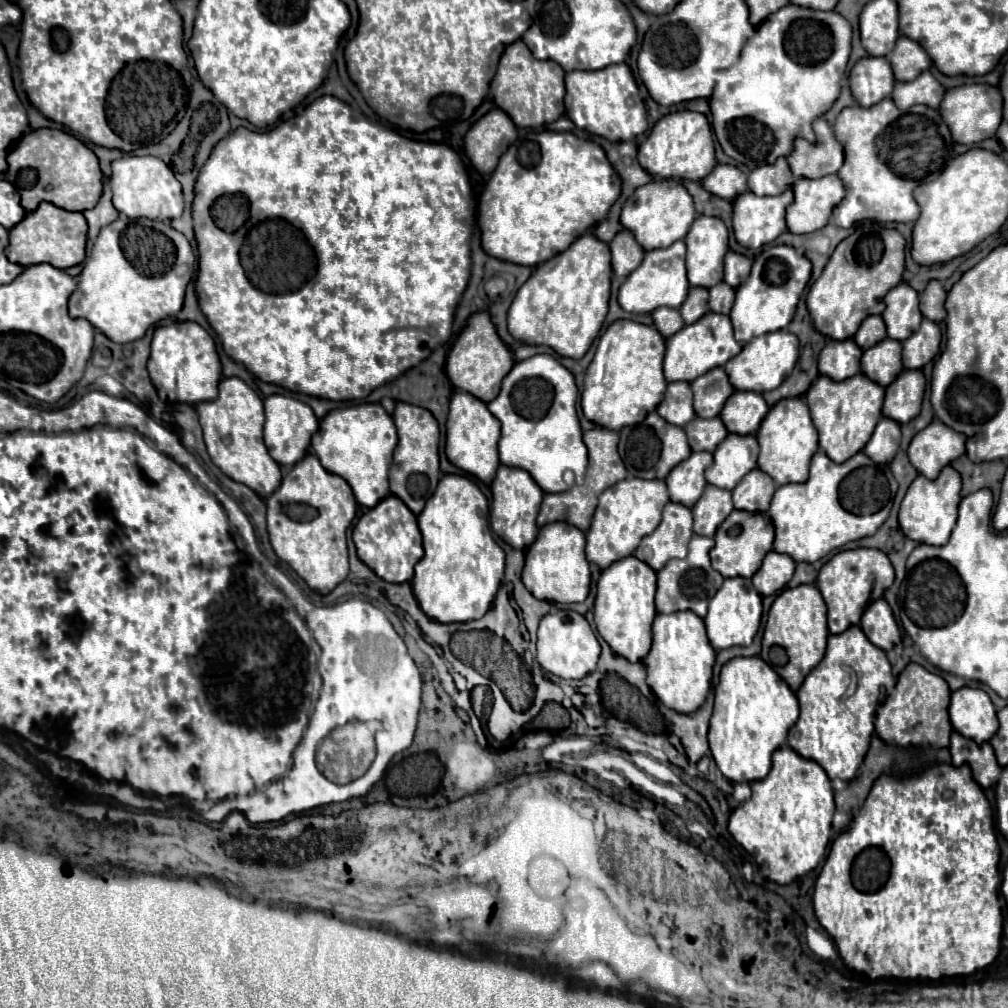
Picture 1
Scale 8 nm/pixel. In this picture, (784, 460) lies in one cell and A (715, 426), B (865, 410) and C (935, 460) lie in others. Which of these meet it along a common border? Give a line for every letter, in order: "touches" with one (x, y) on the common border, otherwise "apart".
A: apart
B: touches (812, 421)
C: apart

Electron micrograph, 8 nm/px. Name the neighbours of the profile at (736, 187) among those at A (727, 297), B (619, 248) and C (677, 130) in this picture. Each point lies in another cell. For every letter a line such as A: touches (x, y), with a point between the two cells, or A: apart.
A: apart
B: apart
C: touches (709, 172)

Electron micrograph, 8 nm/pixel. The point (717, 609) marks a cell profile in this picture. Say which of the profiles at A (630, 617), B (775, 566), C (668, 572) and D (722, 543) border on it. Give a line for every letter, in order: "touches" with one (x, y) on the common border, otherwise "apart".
A: apart
B: touches (755, 588)
C: touches (712, 597)
D: touches (738, 575)

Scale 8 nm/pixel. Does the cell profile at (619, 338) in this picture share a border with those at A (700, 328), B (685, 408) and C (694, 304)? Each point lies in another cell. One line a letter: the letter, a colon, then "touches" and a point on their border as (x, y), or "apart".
A: touches (662, 362)
B: touches (662, 396)
C: apart

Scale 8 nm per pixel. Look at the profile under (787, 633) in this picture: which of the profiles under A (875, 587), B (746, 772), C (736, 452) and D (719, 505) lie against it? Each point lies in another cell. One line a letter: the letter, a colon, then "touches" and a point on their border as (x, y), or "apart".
A: touches (825, 605)
B: touches (777, 672)
C: apart
D: apart

